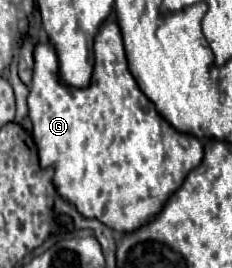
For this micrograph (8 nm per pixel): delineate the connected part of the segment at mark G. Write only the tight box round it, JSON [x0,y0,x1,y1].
[28,20,202,232]

